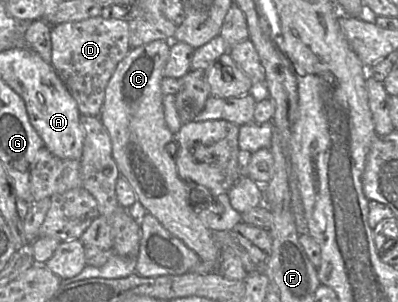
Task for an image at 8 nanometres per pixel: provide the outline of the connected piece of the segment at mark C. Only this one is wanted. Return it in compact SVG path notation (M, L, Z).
M155 40L131 49L118 63L107 83L98 117L110 136L112 155L119 173L131 185L137 200L170 233L193 250L202 262L212 264L213 271L216 271L220 249L212 231L203 225L191 207L191 188L180 178L169 150L174 134L165 121L161 82L165 77L170 45L171 42Z

